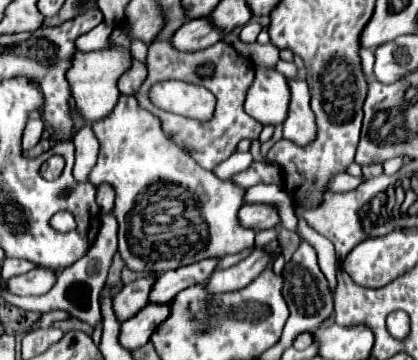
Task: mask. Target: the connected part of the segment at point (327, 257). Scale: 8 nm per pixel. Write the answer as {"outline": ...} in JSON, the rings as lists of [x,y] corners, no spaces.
{"outline":[[[299,219],[299,233],[301,233],[303,237],[307,237],[307,241],[309,241],[309,243],[313,245],[313,249],[317,251],[319,267],[323,269],[323,275],[325,275],[325,277],[327,277],[327,281],[329,281],[331,293],[335,293],[339,261],[337,261],[337,255],[335,255],[333,245],[331,245],[327,239],[323,239],[319,233],[313,233],[313,229],[311,229],[303,219]]]}

